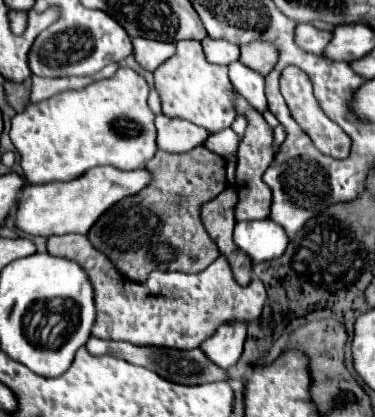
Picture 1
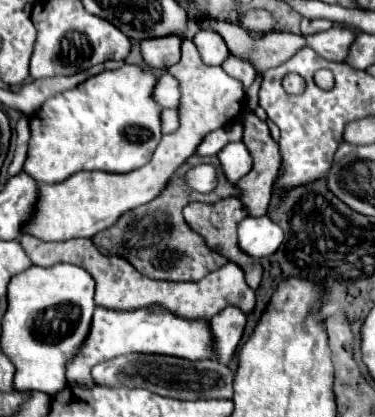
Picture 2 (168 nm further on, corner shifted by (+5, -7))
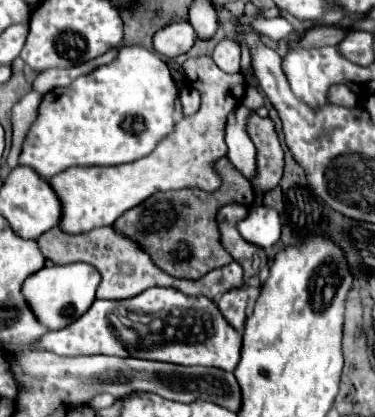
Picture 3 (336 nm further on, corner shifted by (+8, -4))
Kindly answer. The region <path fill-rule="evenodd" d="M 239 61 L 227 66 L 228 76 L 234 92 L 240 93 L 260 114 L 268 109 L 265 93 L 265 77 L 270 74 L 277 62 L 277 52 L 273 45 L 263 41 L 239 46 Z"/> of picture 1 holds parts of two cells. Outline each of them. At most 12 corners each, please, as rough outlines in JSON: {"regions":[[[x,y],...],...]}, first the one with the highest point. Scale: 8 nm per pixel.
{"regions":[[[244,44],[239,57],[248,70],[268,76],[276,65],[273,45]],[[235,61],[227,66],[234,92],[260,114],[268,109],[265,78]]]}

